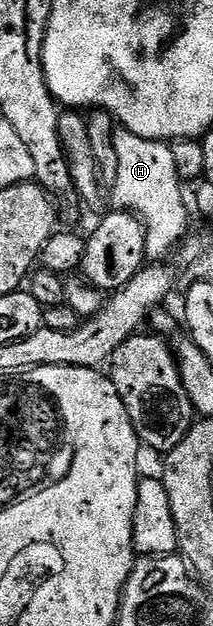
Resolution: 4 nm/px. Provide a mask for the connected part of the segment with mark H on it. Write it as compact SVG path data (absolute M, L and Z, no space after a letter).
M120 129L114 137L114 153L118 153L118 181L110 193L111 206L139 217L146 229L148 259L164 261L188 231L188 207L180 192L182 180L174 169L171 146L167 142L138 137Z

